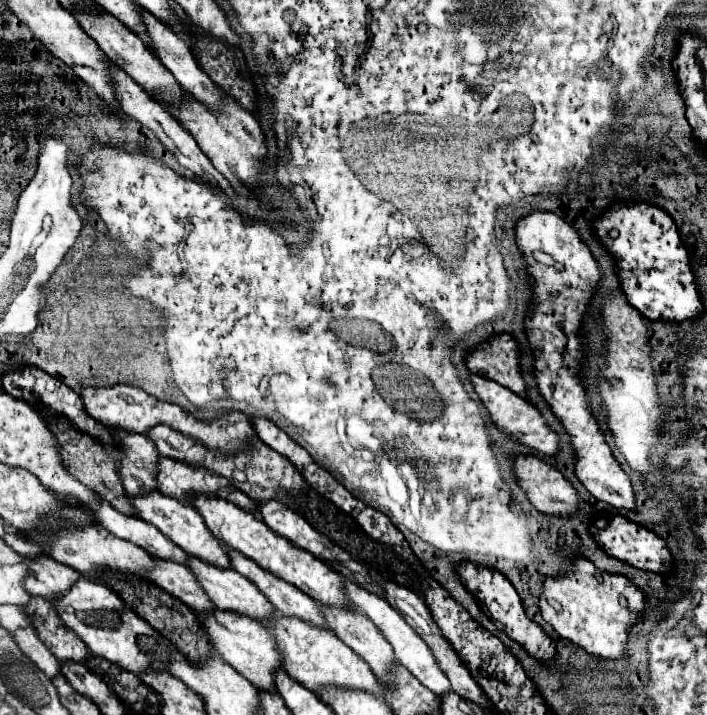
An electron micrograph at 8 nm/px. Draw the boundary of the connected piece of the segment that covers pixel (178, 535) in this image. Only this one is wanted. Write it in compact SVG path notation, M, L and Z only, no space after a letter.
M160 490L148 492L148 496L136 496L136 498L130 496L130 500L132 500L132 508L136 508L136 512L140 512L138 518L142 518L148 524L154 524L164 536L168 536L170 540L174 540L174 544L184 548L184 552L188 552L200 560L208 560L208 564L214 564L220 568L230 568L228 554L222 550L220 540L212 536L212 532L206 528L202 516L194 508L188 508L188 504L180 504L178 500L172 500L170 496L164 496Z

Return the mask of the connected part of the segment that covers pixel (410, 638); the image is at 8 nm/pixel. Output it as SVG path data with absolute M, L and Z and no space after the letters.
M344 582L344 594L348 594L348 600L360 612L364 612L376 624L376 628L380 628L380 632L384 632L384 638L392 644L392 650L396 652L396 660L400 660L400 664L406 666L420 680L420 684L424 684L428 690L436 692L438 696L442 696L442 694L446 694L446 692L452 690L448 678L438 668L438 664L436 664L430 648L424 644L424 640L406 624L406 620L384 598L380 598L380 596L376 596L376 594L364 590L364 588L360 588L358 584L352 584L352 582Z

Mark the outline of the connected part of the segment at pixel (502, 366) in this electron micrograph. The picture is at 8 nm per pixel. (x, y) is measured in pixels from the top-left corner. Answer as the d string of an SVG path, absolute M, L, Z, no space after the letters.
M498 334L486 344L480 344L466 356L470 372L488 380L496 380L504 388L524 396L524 380L518 368L518 348L510 334Z

